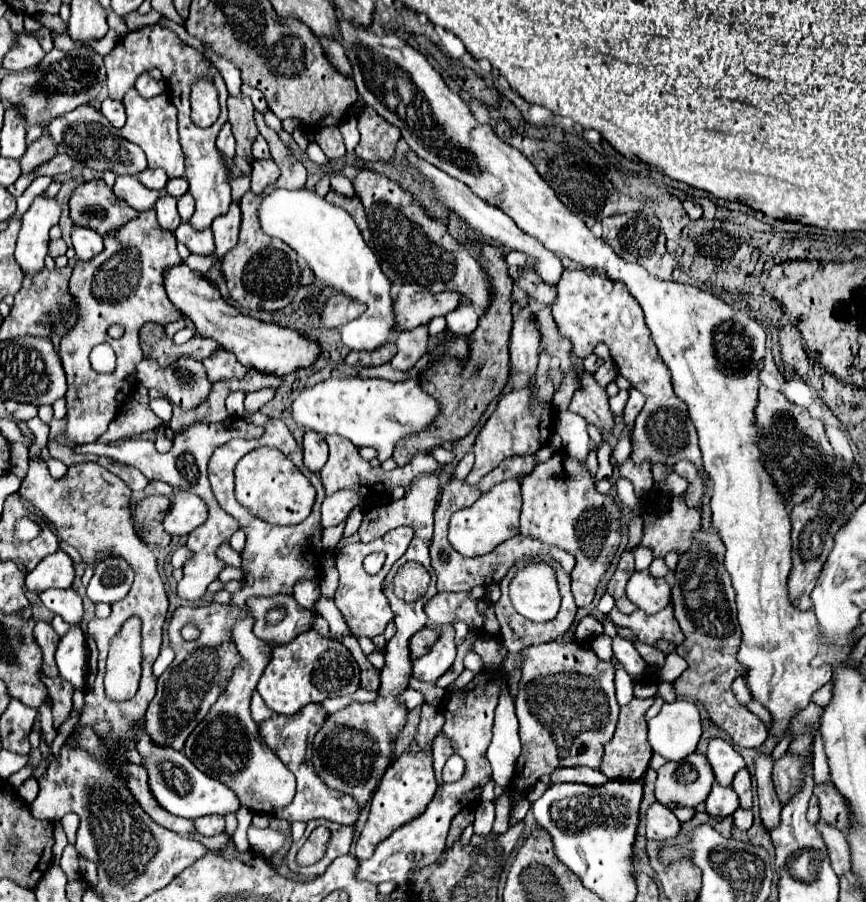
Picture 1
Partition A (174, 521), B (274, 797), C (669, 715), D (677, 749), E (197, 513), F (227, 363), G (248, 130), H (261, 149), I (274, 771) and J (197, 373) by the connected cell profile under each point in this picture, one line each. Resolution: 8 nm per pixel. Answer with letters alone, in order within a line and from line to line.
A E
B I
C D
F
G
H
J

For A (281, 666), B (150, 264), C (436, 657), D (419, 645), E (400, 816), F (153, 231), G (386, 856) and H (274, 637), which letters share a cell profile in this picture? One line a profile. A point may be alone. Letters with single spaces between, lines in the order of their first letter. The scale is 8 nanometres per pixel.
A
B F
C
D
E
G
H

